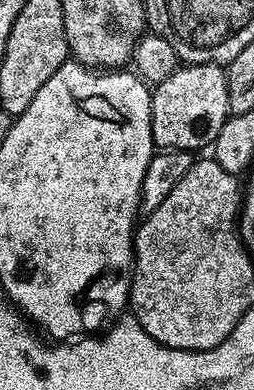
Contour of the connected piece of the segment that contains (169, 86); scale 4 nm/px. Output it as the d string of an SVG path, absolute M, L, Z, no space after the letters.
M184 64L158 82L151 94L151 130L160 150L206 150L215 143L228 118L226 72L221 65Z

